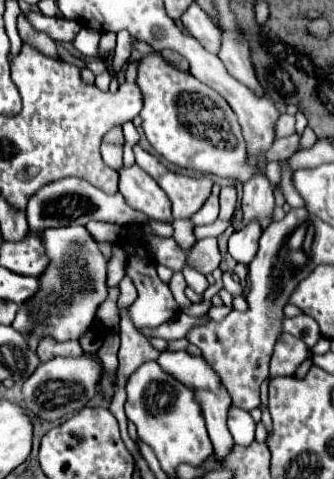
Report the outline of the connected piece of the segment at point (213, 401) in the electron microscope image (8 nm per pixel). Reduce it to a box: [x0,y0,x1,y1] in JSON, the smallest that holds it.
[156,350,234,458]

